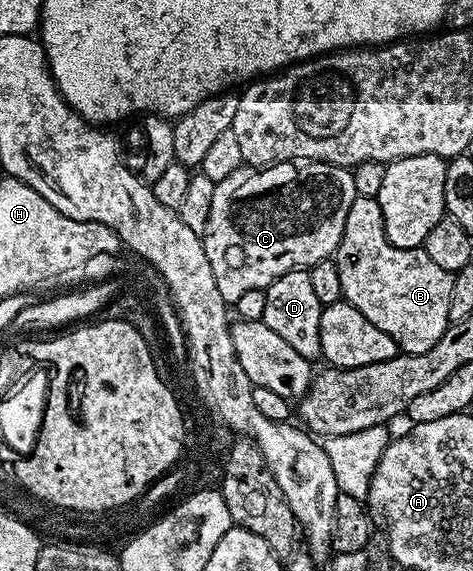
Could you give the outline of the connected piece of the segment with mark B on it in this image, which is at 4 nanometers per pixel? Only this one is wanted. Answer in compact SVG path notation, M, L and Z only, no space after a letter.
M356 197L353 207L349 207L345 231L333 260L337 275L341 275L342 300L357 307L373 327L381 327L402 352L429 351L445 335L451 324L449 299L454 276L445 267L437 267L423 248L402 249L389 243L376 198Z

